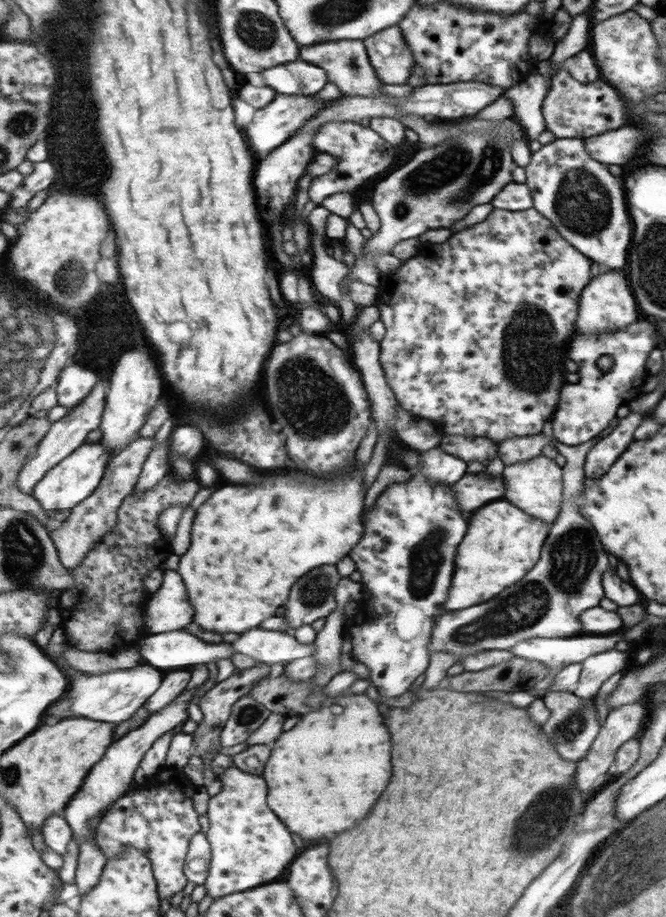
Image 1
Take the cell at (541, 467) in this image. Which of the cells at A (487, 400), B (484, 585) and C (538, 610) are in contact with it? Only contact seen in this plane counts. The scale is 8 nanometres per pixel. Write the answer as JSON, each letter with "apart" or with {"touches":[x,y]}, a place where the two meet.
{"A":"apart","B":{"touches":[527,512]},"C":{"touches":[563,495]}}

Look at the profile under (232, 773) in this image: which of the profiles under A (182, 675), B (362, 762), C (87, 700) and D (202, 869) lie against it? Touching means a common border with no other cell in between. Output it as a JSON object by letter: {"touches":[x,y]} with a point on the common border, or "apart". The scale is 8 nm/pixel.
{"A":"apart","B":{"touches":[270,806]},"C":"apart","D":{"touches":[211,857]}}

